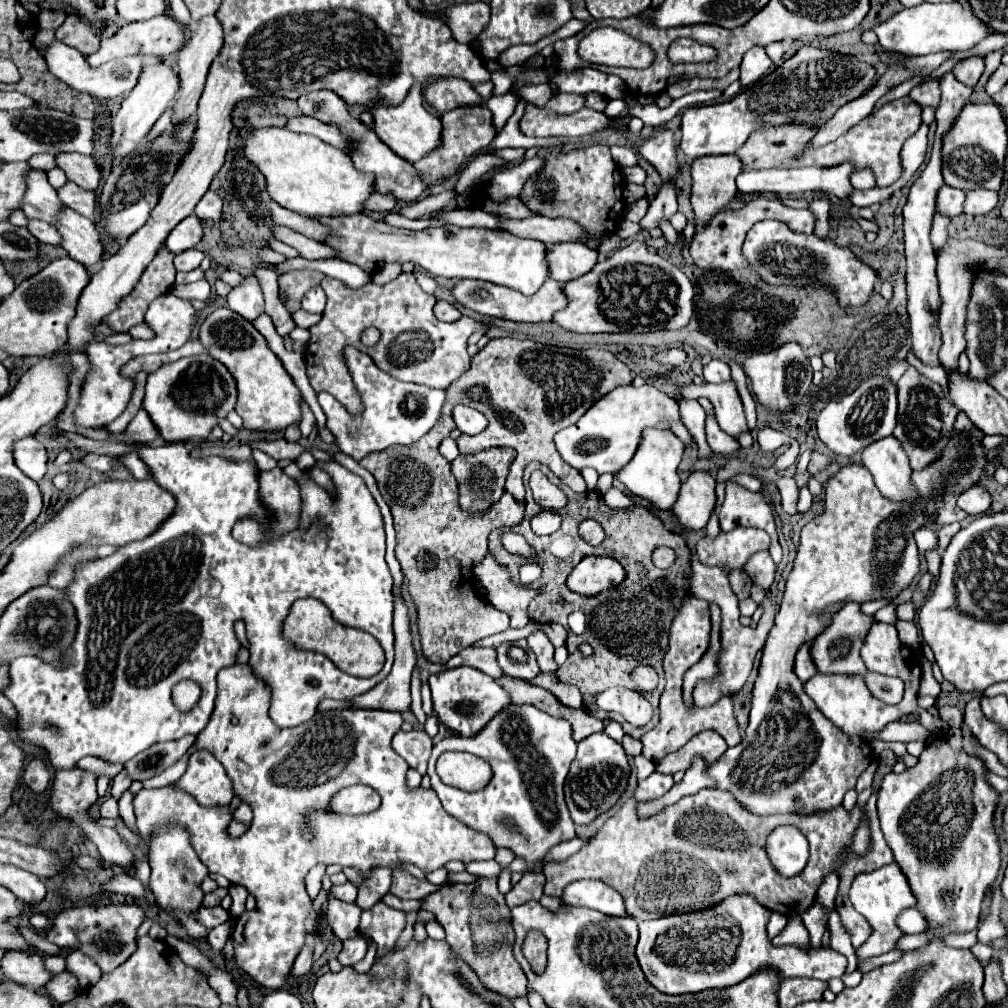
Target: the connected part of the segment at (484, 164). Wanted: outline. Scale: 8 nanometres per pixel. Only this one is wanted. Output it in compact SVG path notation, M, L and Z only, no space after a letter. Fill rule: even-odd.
M485 154L485 156L479 156L479 158L473 160L473 162L463 170L463 174L459 176L459 180L457 180L457 184L455 184L457 194L463 194L477 178L481 178L481 176L487 174L489 170L499 168L499 166L503 166L503 164L507 164L507 162L505 162L503 158L499 158L497 154Z

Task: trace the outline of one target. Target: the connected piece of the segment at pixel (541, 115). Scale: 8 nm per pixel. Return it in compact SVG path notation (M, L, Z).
M527 102L525 114L519 122L519 128L525 136L563 136L563 138L595 134L609 126L611 126L609 118L603 116L603 112L591 108L581 108L573 114L557 114L553 110L539 108L531 102Z

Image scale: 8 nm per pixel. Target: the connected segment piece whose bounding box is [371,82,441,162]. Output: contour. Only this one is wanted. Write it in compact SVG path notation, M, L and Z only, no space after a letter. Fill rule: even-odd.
M419 82L411 86L403 104L387 106L375 102L375 108L371 108L371 116L373 116L373 130L379 136L379 140L383 140L395 154L399 154L409 162L419 160L423 154L439 146L439 136L441 136L439 116L433 116L423 108L423 86Z

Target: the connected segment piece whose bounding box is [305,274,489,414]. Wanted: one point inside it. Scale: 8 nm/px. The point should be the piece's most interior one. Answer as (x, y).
(414, 344)

